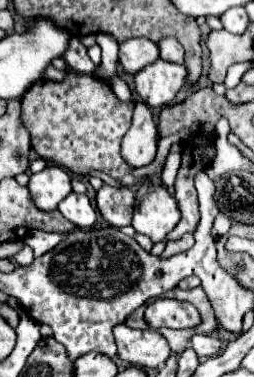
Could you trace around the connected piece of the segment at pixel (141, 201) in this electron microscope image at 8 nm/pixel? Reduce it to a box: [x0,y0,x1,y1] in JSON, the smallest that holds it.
[133,182,181,242]

